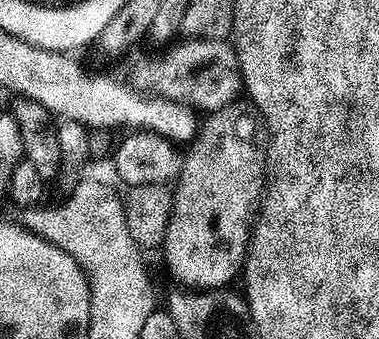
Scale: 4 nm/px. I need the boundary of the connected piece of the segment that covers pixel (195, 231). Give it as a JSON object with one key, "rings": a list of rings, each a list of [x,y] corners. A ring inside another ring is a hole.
{"rings":[[[234,101],[223,105],[223,109],[208,112],[200,120],[199,130],[192,143],[188,144],[181,160],[181,174],[175,180],[175,190],[173,191],[173,212],[171,221],[167,227],[163,252],[165,251],[165,261],[169,265],[174,277],[179,279],[180,284],[191,289],[221,289],[233,278],[242,274],[245,265],[245,255],[249,251],[249,236],[253,234],[253,224],[257,217],[257,212],[261,205],[261,197],[265,190],[265,148],[267,146],[267,132],[262,124],[261,116],[257,114],[257,108],[248,101]]]}

